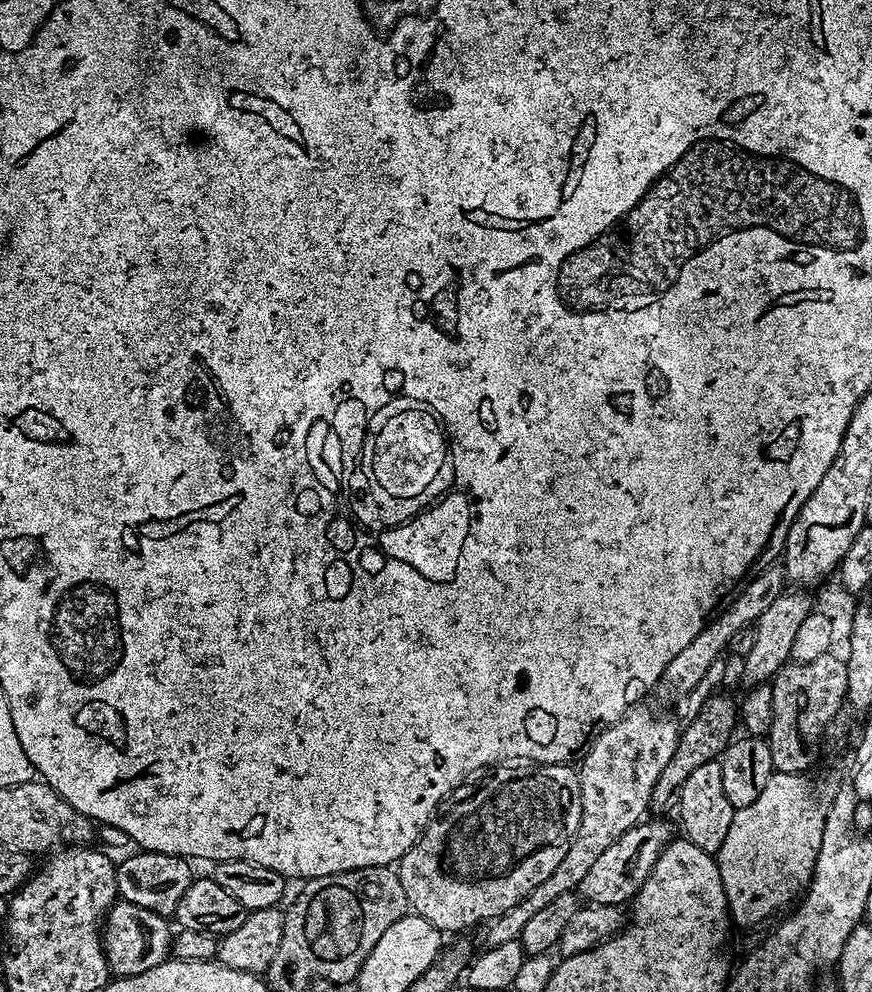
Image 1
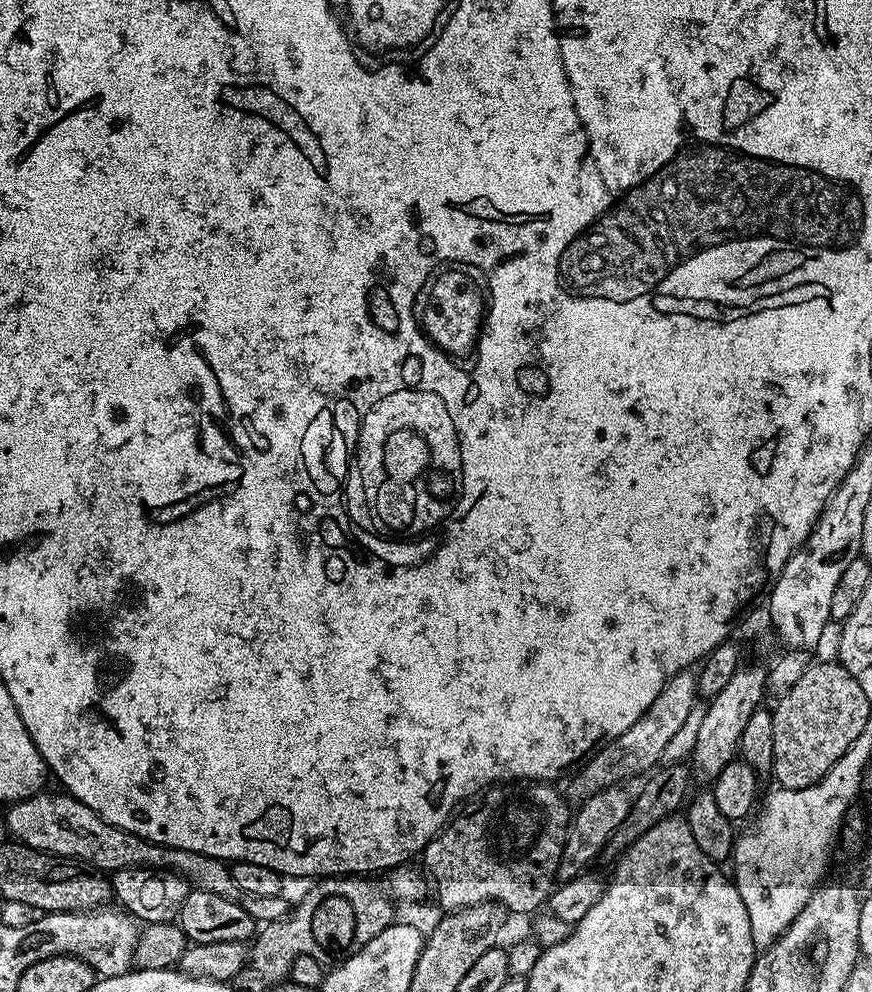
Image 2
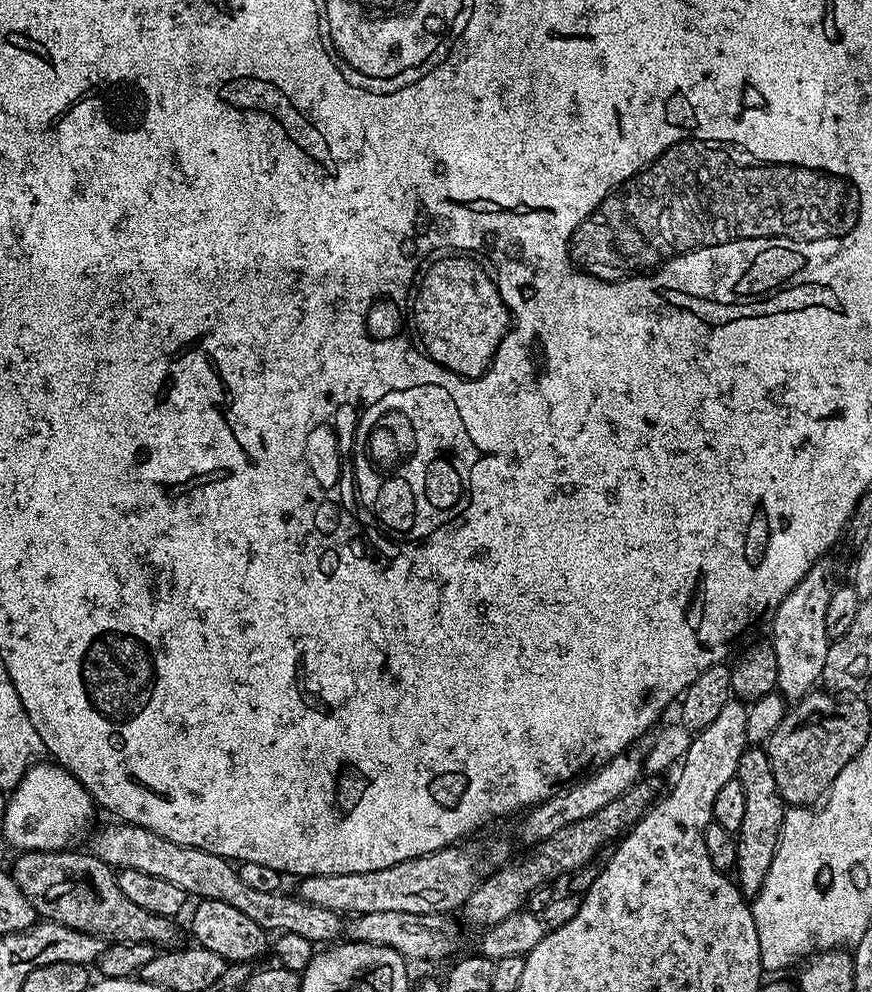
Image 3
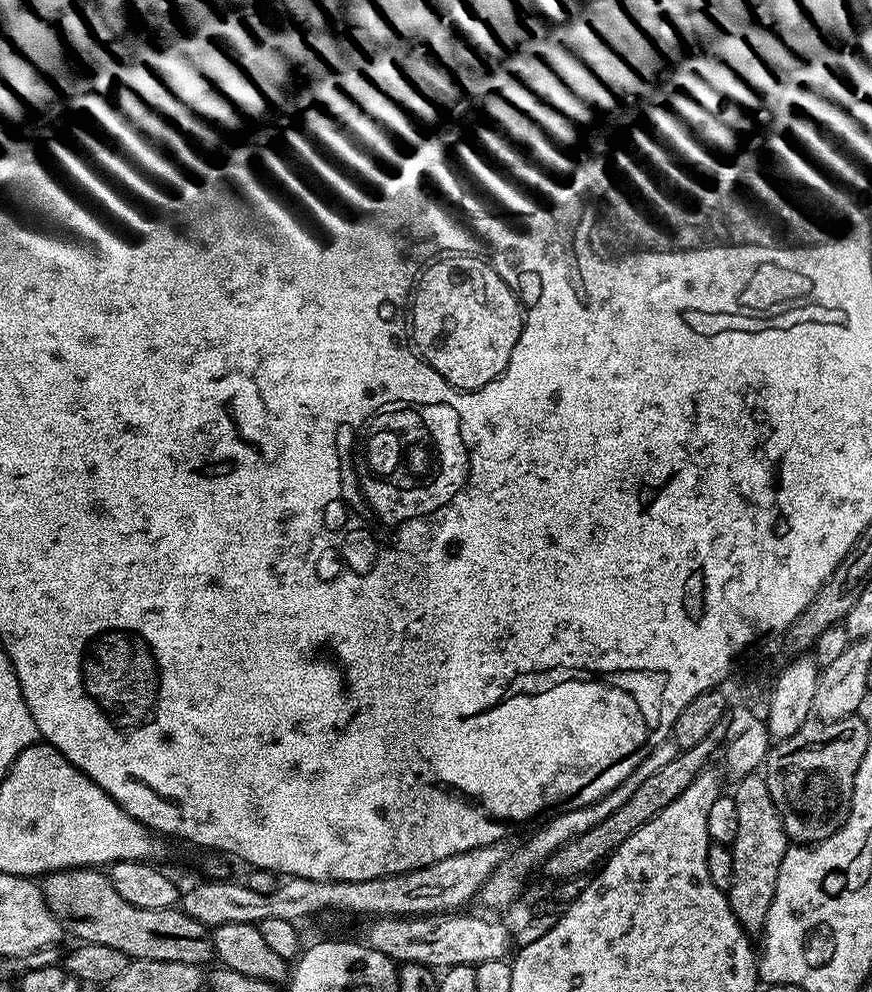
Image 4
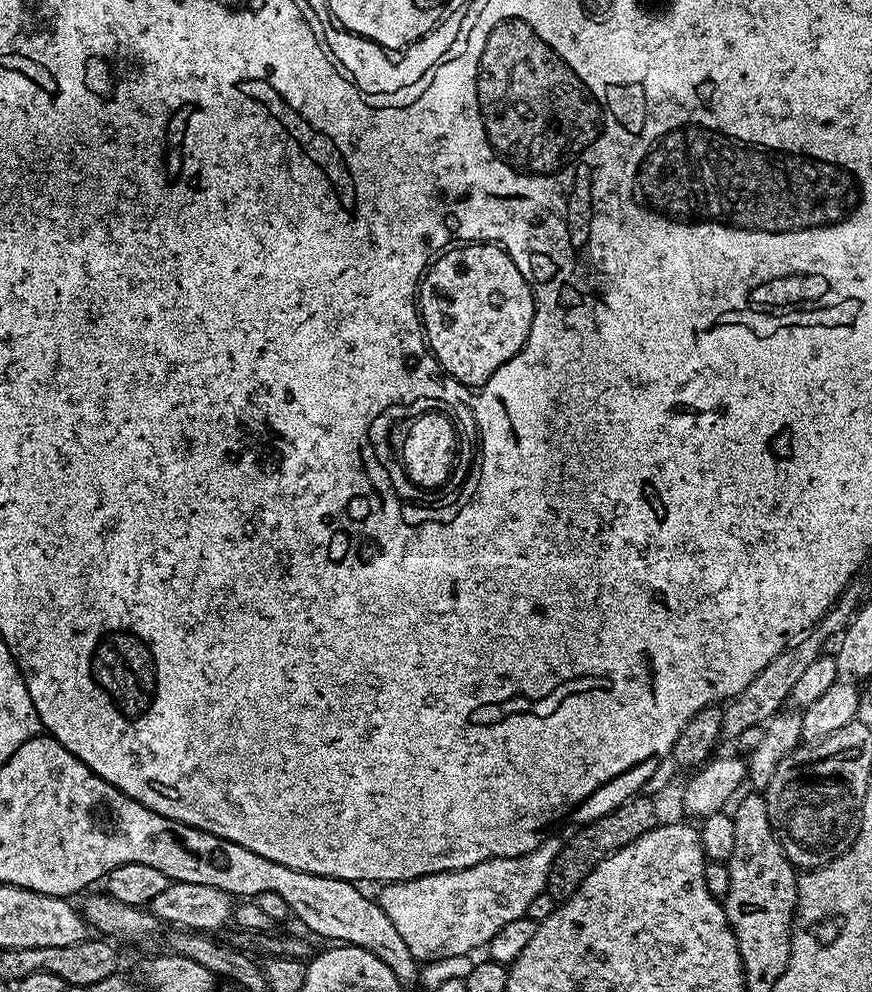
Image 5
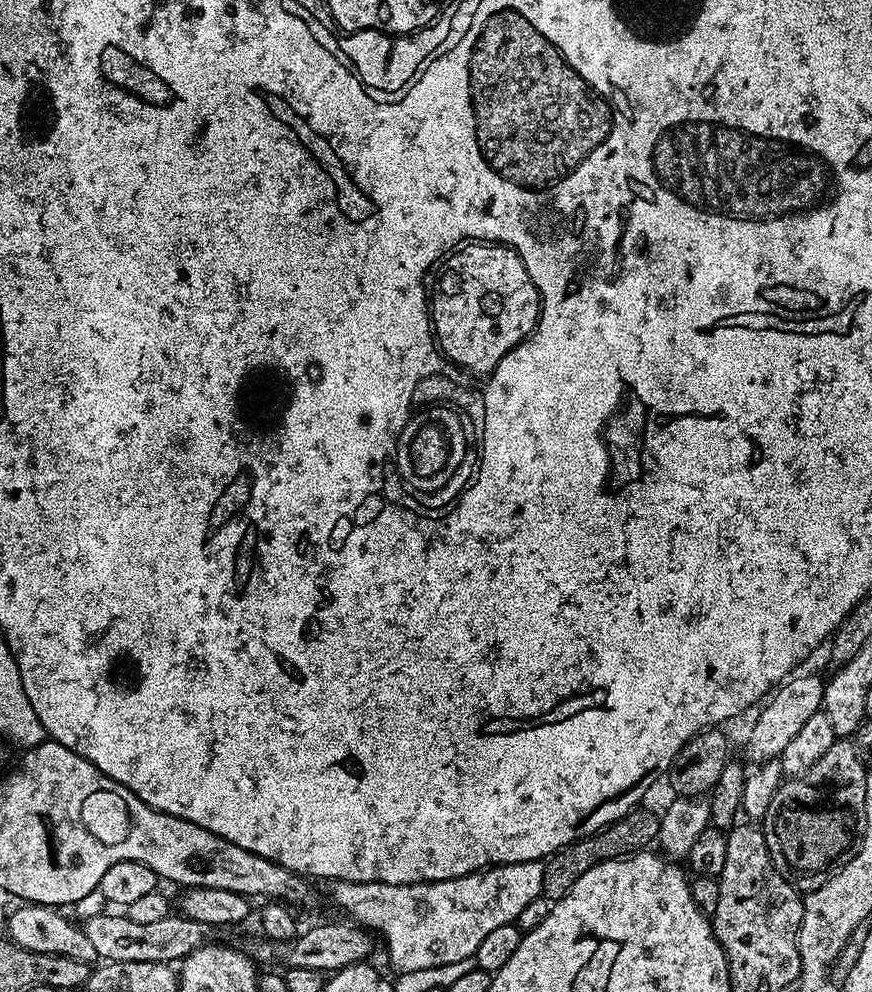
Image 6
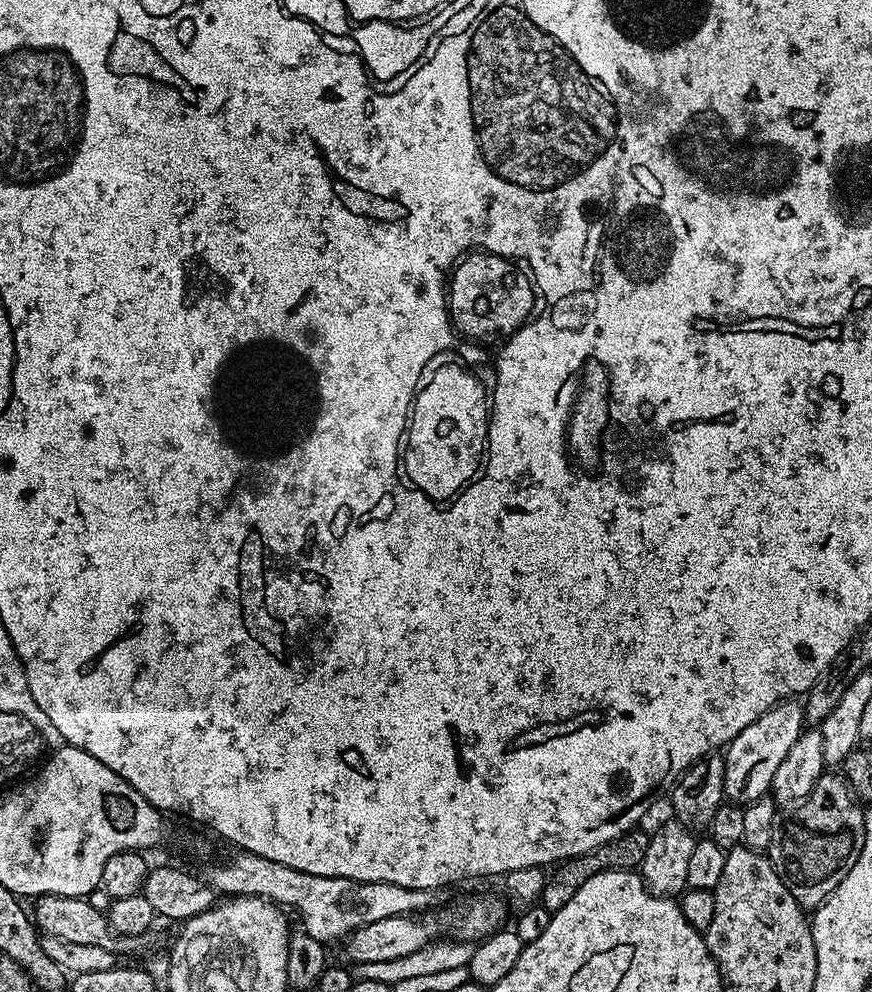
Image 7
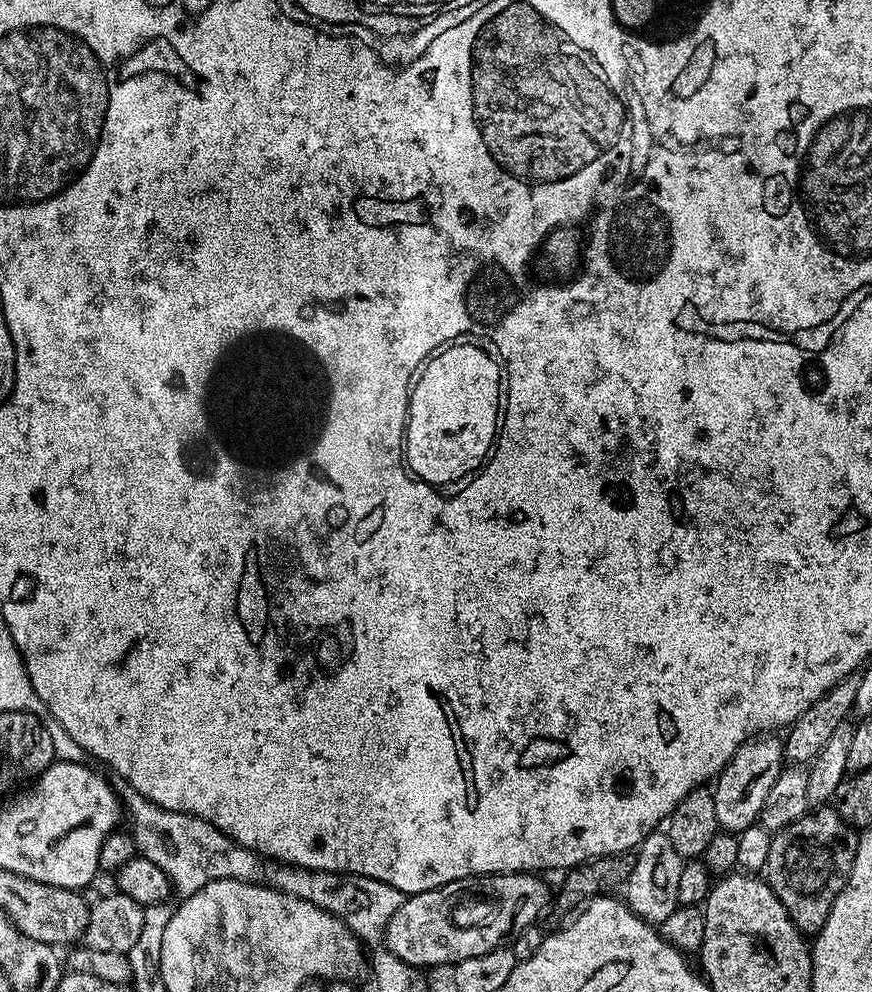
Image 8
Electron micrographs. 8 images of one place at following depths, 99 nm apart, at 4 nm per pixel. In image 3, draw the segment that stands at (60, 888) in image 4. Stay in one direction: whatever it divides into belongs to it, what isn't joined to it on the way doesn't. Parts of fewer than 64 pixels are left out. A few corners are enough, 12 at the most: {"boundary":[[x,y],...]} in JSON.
{"boundary":[[91,851],[20,852],[37,917],[113,944],[173,947]]}

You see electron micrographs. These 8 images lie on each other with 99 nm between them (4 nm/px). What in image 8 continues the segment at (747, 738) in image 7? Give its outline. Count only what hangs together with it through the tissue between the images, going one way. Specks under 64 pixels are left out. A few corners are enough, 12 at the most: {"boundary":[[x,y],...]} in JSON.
{"boundary":[[776,734],[747,740],[715,777],[723,831],[759,821],[784,763]]}

